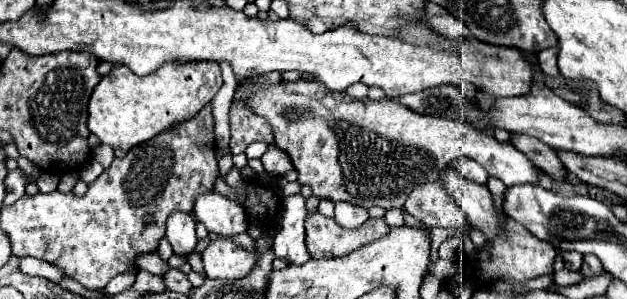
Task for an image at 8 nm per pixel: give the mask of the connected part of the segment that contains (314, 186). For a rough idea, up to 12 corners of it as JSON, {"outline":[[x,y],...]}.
{"outline":[[318,81],[240,87],[320,199],[402,207],[470,157],[508,187],[514,145]]}

